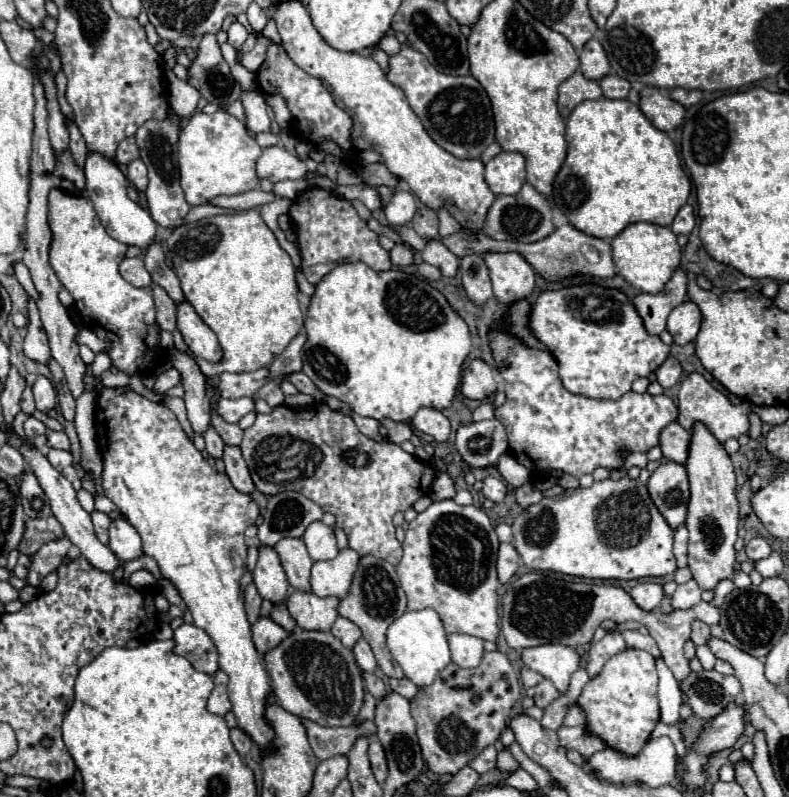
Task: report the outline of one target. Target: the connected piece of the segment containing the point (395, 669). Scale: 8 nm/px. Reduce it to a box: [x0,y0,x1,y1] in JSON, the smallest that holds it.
[338,555,408,679]

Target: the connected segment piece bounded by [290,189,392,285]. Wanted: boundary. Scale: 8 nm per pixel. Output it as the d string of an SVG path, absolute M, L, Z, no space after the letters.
M308 189L304 191L290 207L290 217L298 233L300 253L302 253L302 269L306 279L312 285L318 285L324 275L328 275L340 263L362 261L374 271L388 271L392 267L390 253L380 247L378 235L368 229L366 221L362 221L352 207L350 201L336 197L324 189Z

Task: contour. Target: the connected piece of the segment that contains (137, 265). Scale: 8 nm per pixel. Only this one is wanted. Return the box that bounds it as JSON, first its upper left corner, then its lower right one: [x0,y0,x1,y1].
[120,257,152,287]

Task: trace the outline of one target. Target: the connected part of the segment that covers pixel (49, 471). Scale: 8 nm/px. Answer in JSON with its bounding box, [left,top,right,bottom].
[8,433,122,573]

